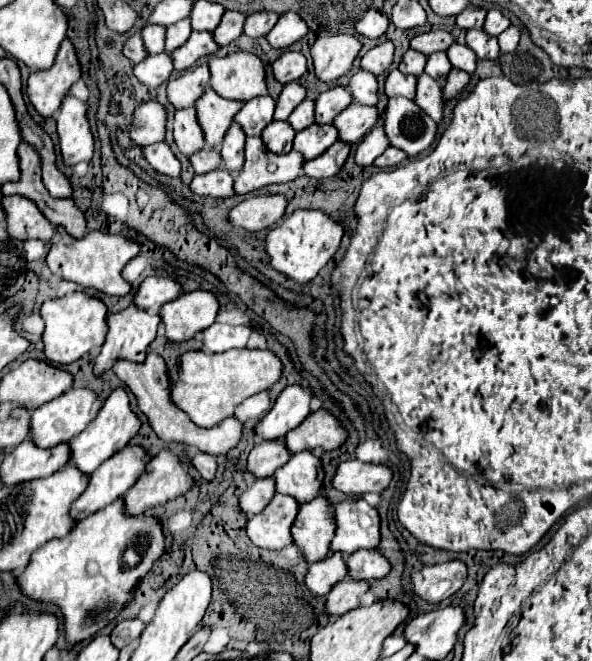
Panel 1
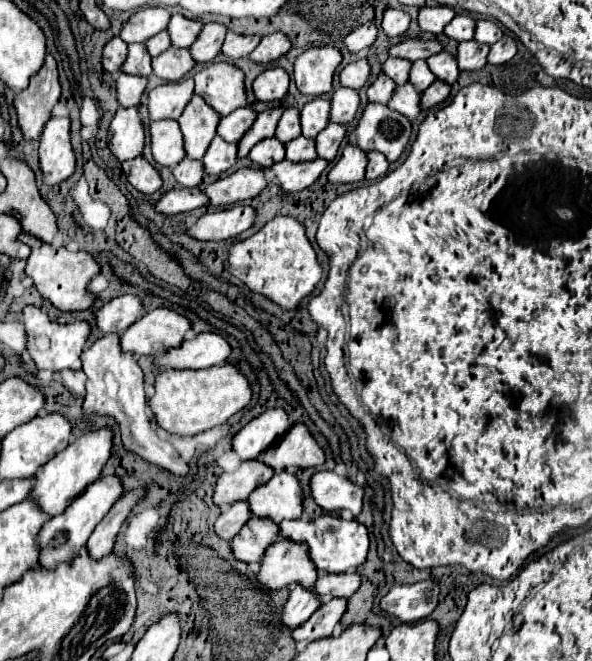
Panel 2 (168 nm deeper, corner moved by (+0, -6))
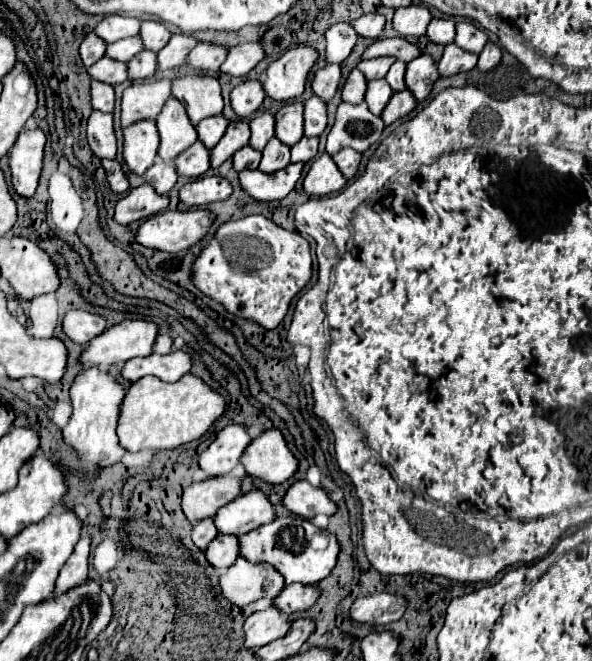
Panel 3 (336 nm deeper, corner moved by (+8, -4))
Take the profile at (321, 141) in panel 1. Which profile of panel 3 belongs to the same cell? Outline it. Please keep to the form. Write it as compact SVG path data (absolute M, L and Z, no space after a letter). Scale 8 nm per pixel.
M277 138L269 140L269 144L263 150L263 160L261 160L259 170L275 172L275 170L285 168L291 162L289 152L291 152L291 148L287 144L281 144L281 140L277 140Z

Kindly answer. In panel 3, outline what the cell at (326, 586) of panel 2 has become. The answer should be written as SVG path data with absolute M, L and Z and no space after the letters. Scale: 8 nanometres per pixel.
M289 584L275 598L275 606L285 614L301 614L309 604L317 602L317 596L321 596L321 592L317 592L317 584Z

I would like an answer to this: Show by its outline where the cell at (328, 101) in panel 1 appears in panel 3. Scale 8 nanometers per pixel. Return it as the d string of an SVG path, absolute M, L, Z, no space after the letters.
M291 102L287 106L283 106L277 114L275 114L275 136L287 144L293 146L297 144L297 140L303 138L303 116L301 116L301 102Z

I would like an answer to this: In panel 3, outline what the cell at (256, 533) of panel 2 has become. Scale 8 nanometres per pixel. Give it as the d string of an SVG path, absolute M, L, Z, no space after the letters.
M219 534L205 550L209 564L213 564L215 568L221 568L221 570L227 570L233 564L233 560L239 558L237 556L237 544L239 544L237 536Z

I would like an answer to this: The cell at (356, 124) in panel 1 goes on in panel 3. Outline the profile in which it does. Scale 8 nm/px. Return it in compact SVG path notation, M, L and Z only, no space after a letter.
M303 136L293 148L291 148L291 162L309 162L311 158L317 156L319 150L319 136L307 138Z

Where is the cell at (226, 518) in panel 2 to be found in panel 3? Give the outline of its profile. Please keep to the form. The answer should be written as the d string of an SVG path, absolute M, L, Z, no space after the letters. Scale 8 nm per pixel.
M209 518L209 520L199 520L199 522L195 522L193 524L193 534L191 534L191 538L193 538L193 542L199 546L199 548L207 548L207 544L217 536L219 532L217 532L217 528L215 528L215 524L213 524L213 518Z

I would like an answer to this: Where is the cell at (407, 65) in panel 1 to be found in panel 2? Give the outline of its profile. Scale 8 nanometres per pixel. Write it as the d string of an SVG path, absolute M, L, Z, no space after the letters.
M387 58L387 62L381 64L381 70L395 84L405 84L409 80L409 66L411 62L405 62L403 58Z

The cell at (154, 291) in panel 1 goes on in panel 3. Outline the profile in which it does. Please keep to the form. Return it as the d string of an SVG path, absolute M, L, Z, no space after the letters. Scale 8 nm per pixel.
M69 310L63 318L65 334L77 344L87 344L107 328L107 320L89 310Z

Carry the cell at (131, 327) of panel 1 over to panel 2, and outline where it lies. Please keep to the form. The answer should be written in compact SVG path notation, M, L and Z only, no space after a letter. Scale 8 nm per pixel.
M111 334L109 338L99 338L93 344L89 344L83 354L83 372L87 376L87 394L83 402L85 416L111 416L119 424L121 442L123 448L139 458L143 458L149 464L161 466L175 476L185 476L189 472L189 466L185 460L179 458L177 450L171 446L169 438L165 434L157 432L151 426L151 414L149 406L145 406L145 390L143 390L143 372L129 354L121 354L119 348L119 336Z

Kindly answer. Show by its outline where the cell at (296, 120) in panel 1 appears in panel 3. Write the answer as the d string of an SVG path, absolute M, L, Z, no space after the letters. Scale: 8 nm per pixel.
M265 112L265 114L251 120L251 142L249 144L255 150L263 150L265 144L275 136L275 132L273 132L273 116L275 114Z

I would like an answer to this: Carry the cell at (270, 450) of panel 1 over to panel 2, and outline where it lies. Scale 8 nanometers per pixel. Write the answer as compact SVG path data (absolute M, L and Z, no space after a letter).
M253 460L253 462L241 462L241 466L227 474L223 472L219 478L217 478L217 484L215 484L215 492L213 492L213 502L223 508L225 504L233 504L237 500L247 500L249 494L257 488L257 486L263 486L271 480L275 472L265 466L261 460Z

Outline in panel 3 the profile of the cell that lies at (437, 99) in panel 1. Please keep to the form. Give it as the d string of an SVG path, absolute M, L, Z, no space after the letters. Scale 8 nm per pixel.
M371 80L365 102L369 104L369 110L379 116L385 110L385 104L389 104L391 96L393 96L393 90L385 80Z

